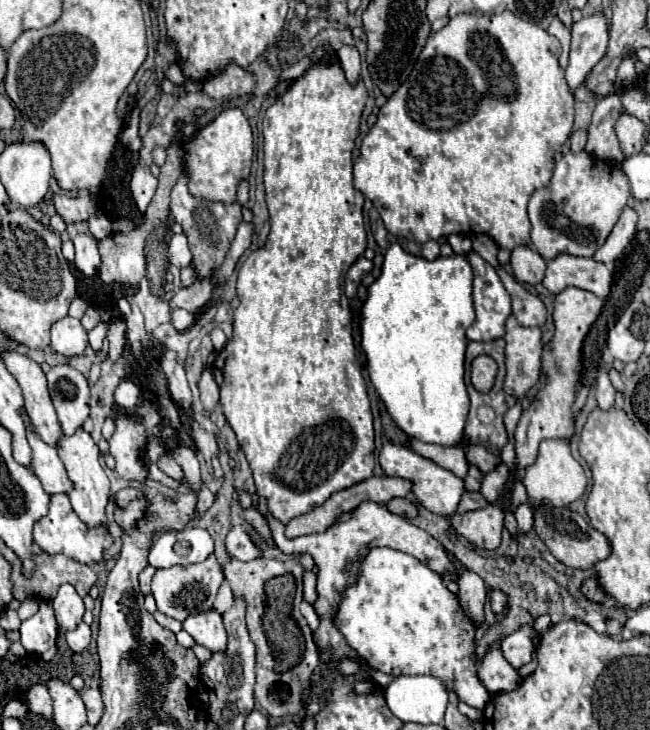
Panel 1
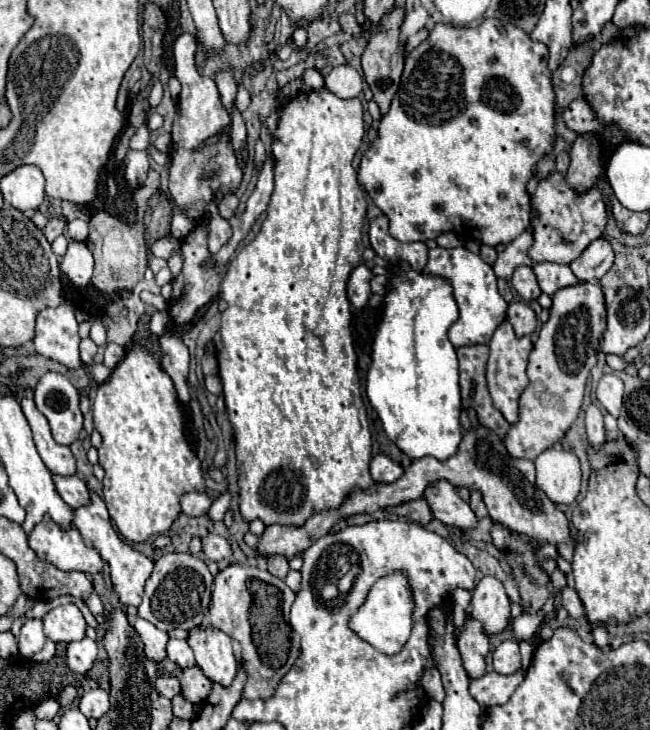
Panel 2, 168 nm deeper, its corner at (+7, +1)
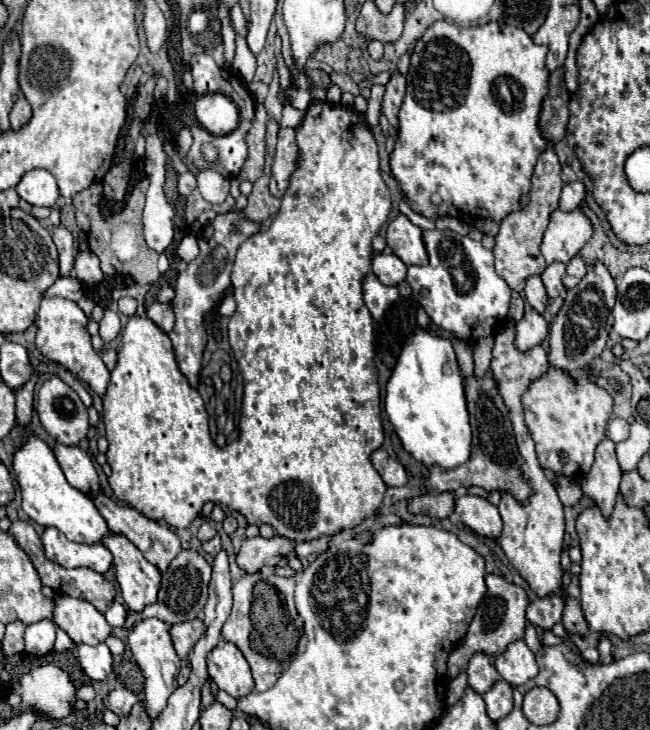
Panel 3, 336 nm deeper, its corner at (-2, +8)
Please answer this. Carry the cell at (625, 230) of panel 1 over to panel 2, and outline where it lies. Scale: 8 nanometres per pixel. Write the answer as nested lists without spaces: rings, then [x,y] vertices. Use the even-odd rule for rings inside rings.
[[[597,238],[595,242],[591,242],[581,252],[581,256],[569,264],[571,272],[575,272],[577,280],[581,282],[599,280],[611,266],[613,266],[613,250],[603,238]]]

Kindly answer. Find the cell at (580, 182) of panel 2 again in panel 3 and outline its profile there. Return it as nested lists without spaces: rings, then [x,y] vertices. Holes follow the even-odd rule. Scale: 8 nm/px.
[[[572,181],[568,185],[564,185],[562,189],[562,197],[560,197],[560,209],[570,211],[574,207],[578,207],[586,197],[586,185],[582,181]]]

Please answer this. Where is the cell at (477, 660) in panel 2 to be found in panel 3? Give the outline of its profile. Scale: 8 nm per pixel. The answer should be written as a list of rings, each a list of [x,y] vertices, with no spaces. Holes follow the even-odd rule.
[[[476,653],[468,663],[468,685],[478,693],[486,693],[500,675],[494,669],[494,657],[486,653]]]

